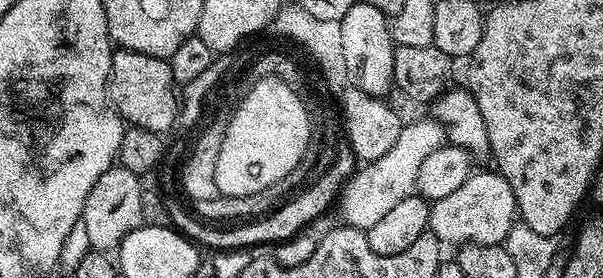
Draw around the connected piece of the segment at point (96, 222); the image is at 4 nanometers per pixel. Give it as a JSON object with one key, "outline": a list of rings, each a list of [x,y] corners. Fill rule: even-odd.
{"outline":[[[112,165],[105,173],[101,173],[101,177],[97,177],[97,185],[93,185],[93,189],[89,189],[89,197],[85,197],[81,220],[81,233],[83,231],[87,238],[86,246],[90,250],[114,252],[126,235],[133,233],[133,229],[144,226],[142,188],[140,176],[118,165]]]}

